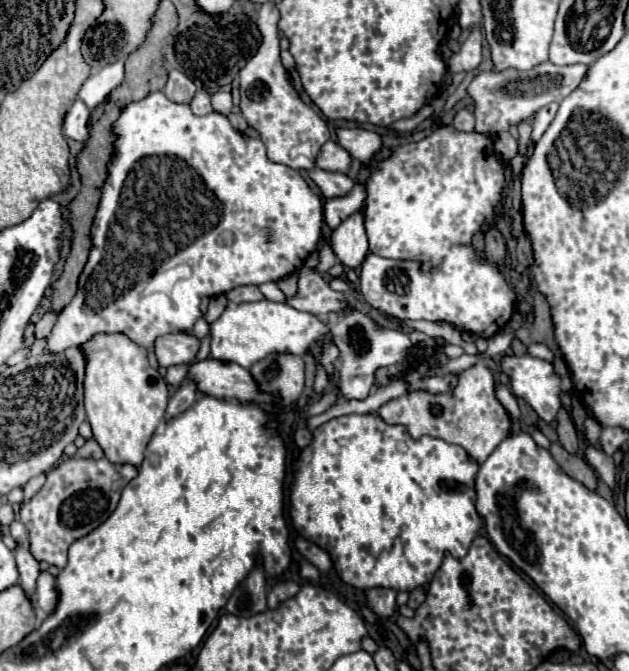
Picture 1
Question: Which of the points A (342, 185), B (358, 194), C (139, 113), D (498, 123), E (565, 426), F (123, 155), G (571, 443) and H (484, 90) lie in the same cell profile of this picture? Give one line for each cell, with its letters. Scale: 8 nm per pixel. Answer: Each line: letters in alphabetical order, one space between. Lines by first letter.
A
B
C F
D H
E G

